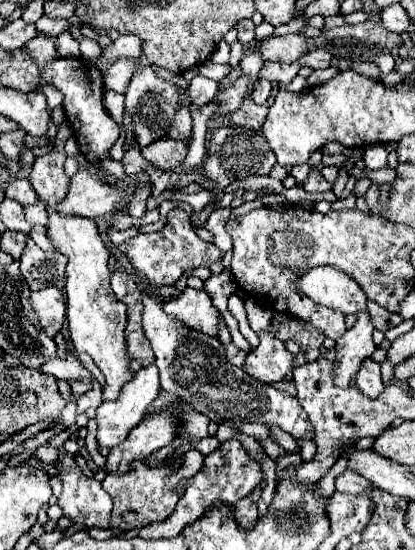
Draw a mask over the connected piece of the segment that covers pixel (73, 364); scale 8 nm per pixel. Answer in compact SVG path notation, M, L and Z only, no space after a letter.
M69 348L67 350L67 358L61 360L61 358L55 358L51 362L47 362L43 366L43 372L55 376L55 378L61 378L61 380L69 380L69 378L75 378L75 380L87 380L87 382L93 382L93 376L79 364L79 360L75 358L73 350Z

